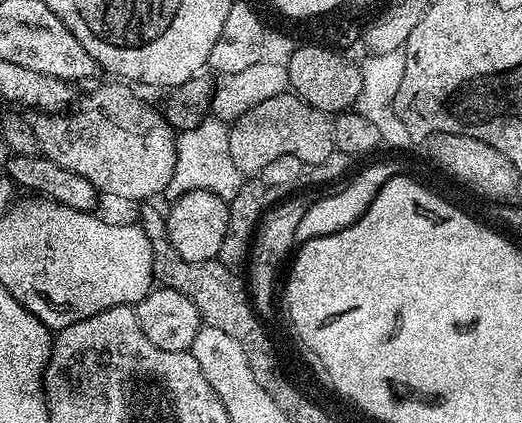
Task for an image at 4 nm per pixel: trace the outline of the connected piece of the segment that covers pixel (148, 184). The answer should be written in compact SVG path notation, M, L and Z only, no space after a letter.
M113 85L117 86L91 91L68 112L33 112L28 120L44 157L91 180L102 195L130 198L141 204L168 191L175 172L178 135L160 109L152 110L147 103L140 102L128 85Z

